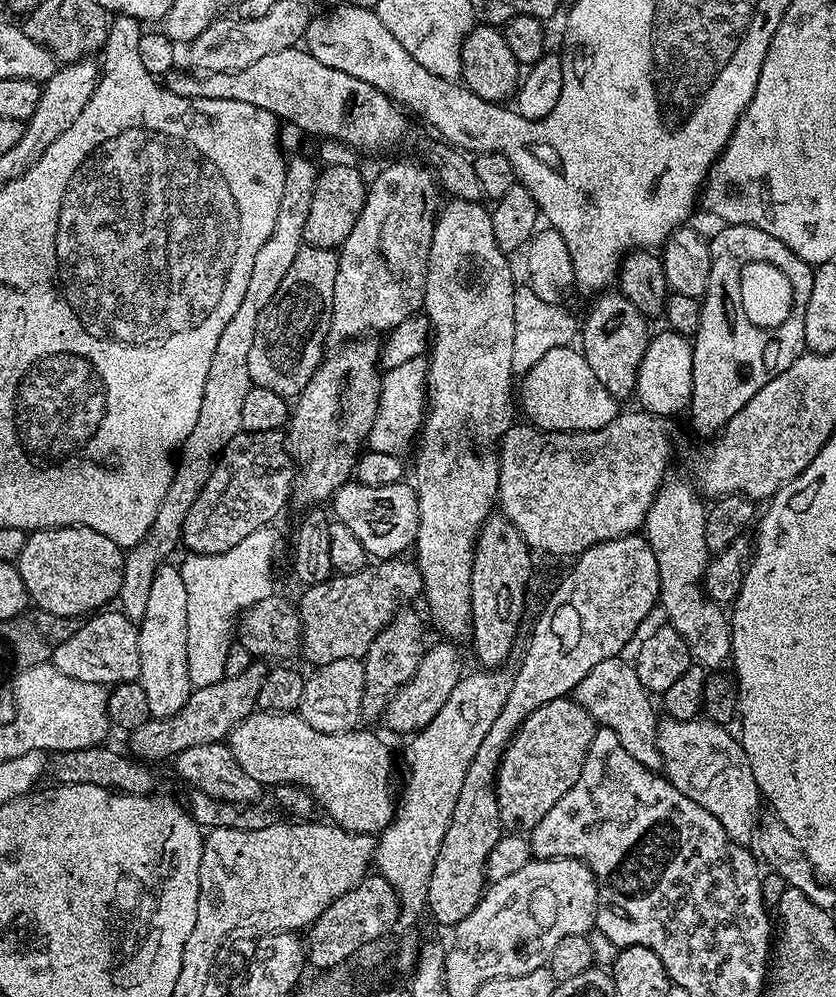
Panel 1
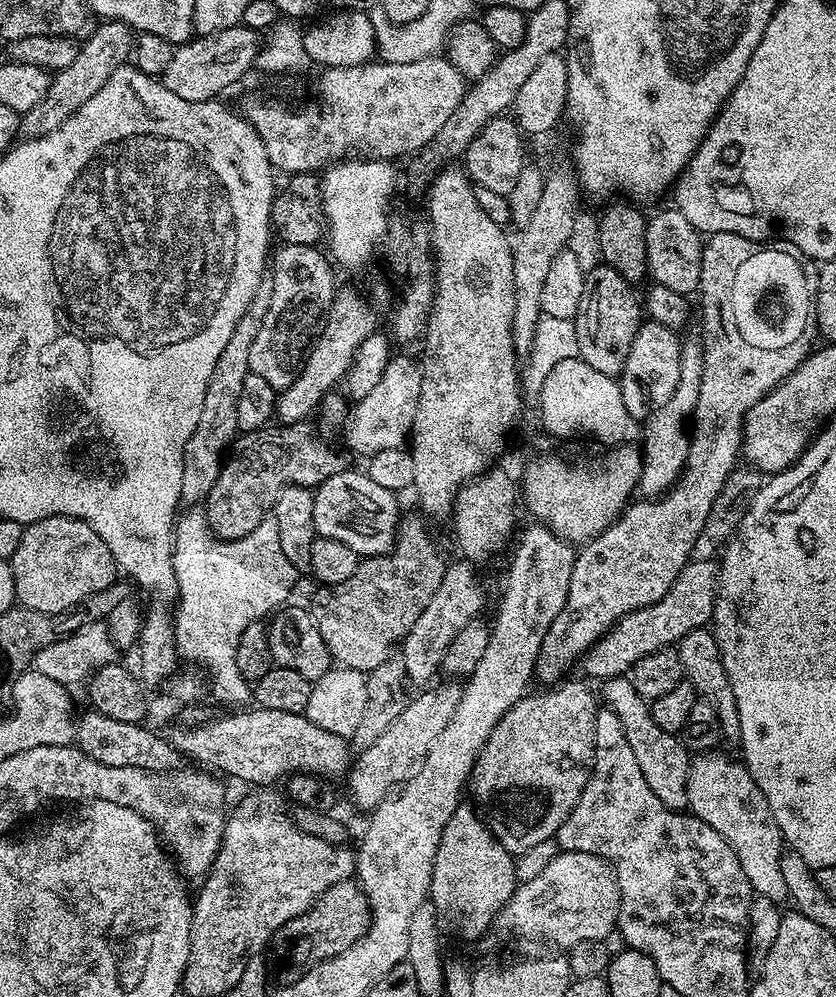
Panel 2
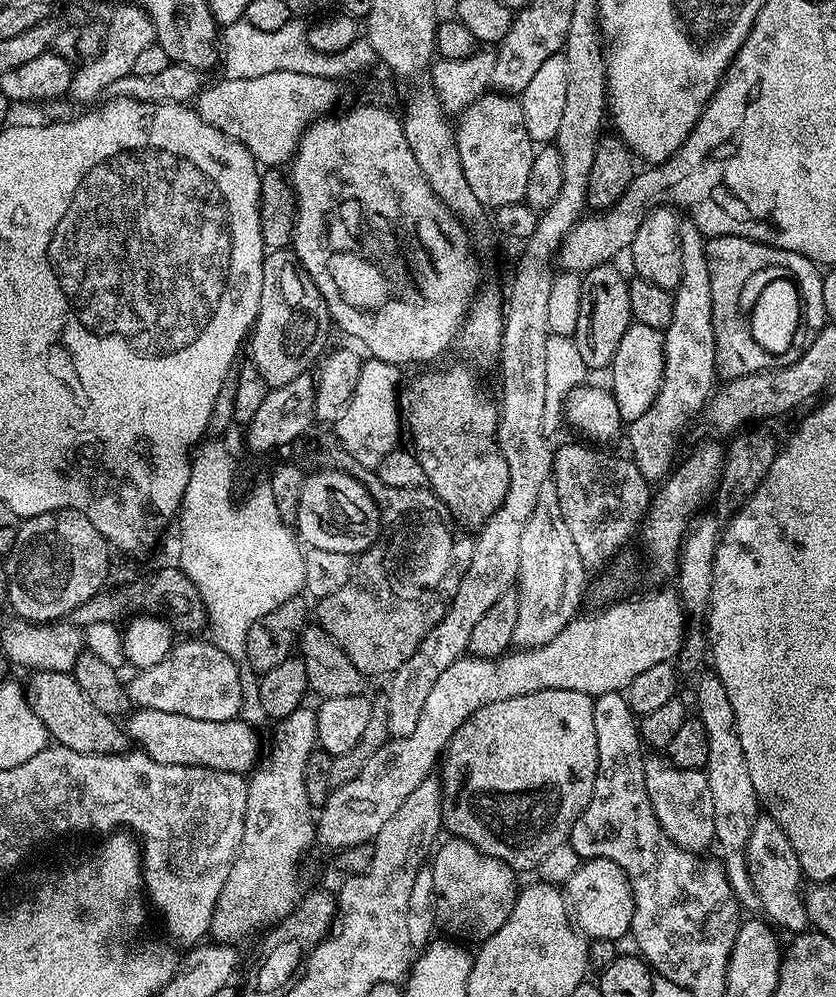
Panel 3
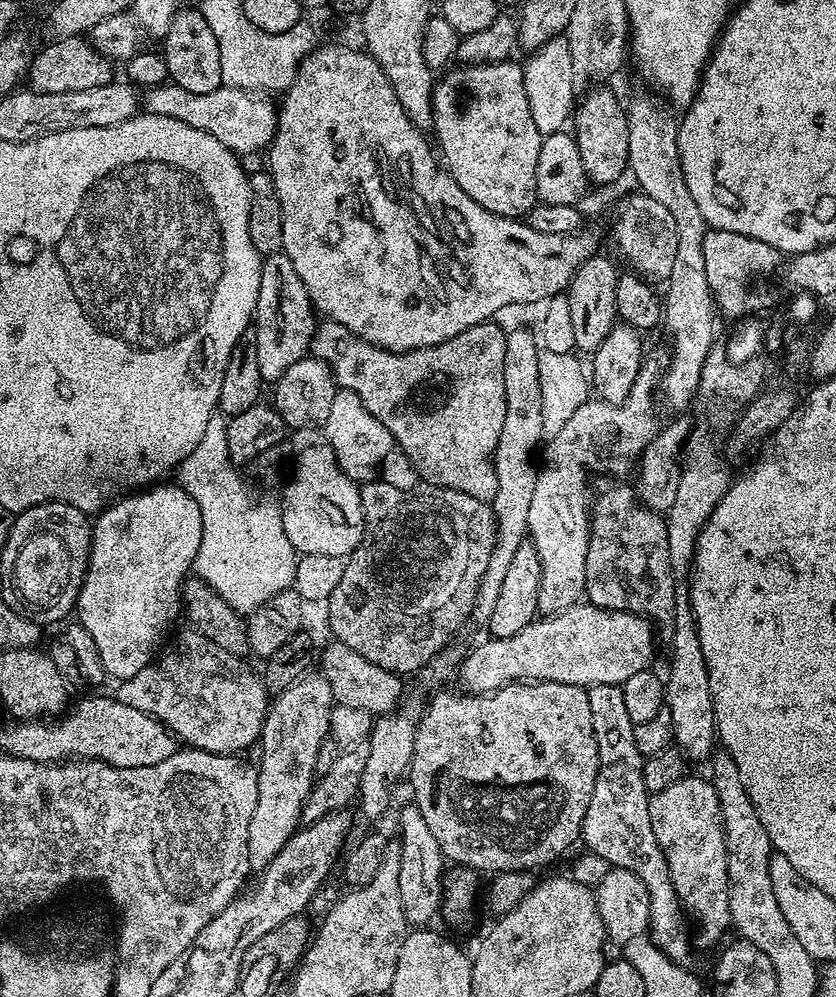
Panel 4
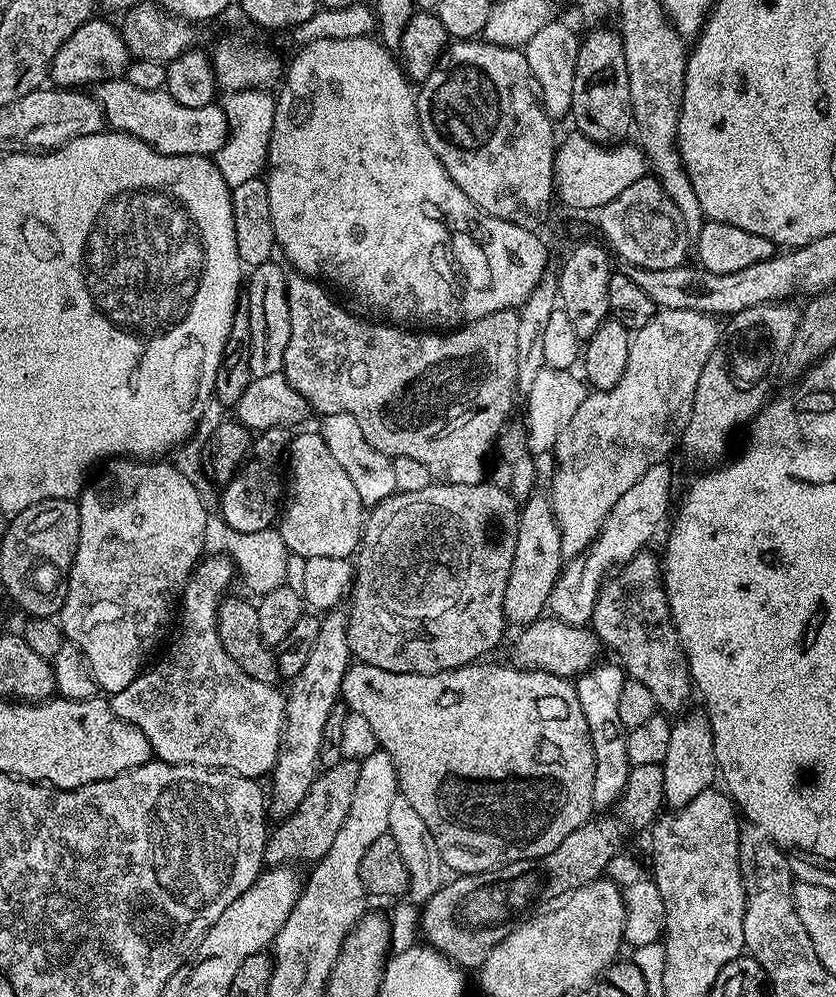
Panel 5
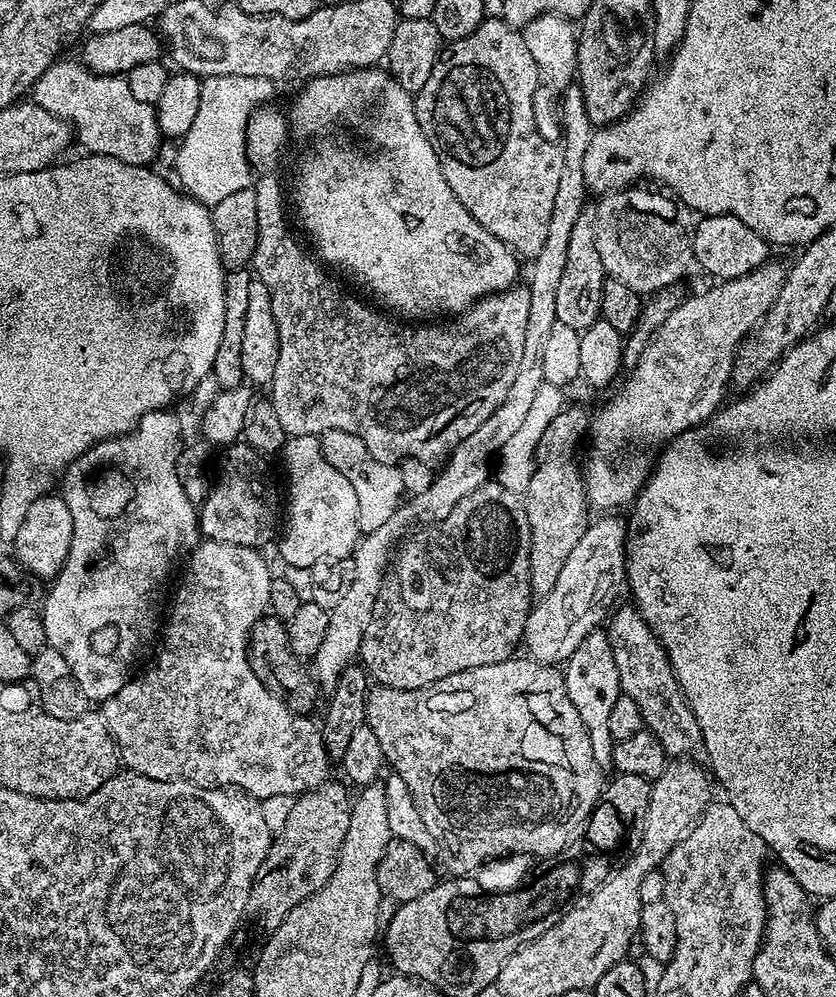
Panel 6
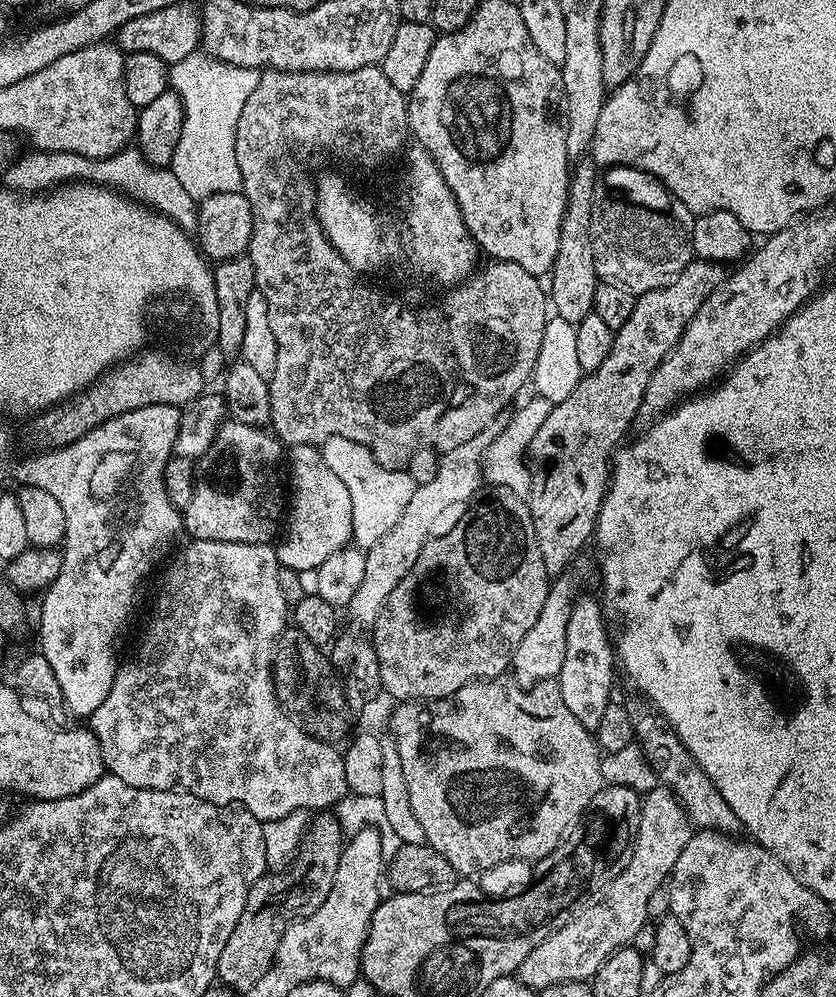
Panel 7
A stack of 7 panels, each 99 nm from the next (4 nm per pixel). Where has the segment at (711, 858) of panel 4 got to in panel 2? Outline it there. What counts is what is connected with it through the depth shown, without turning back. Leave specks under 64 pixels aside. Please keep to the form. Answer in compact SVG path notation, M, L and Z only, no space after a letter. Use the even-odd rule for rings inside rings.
M627 675L615 676L613 680L603 681L603 703L618 714L622 720L622 730L626 730L626 742L630 742L630 750L634 750L634 758L638 762L638 770L642 770L642 778L646 778L646 786L658 794L658 798L667 808L680 810L687 805L686 778L690 753L673 733L661 730L654 723L649 701L644 700L638 690L634 690L631 679Z

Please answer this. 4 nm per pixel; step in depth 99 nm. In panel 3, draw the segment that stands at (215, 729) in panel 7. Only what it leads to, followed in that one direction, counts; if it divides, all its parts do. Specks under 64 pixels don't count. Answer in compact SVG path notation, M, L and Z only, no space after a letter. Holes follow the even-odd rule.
M184 638L184 641L173 643L172 649L166 654L166 658L162 658L162 662L158 662L158 666L150 666L149 668L139 669L135 673L136 677L131 681L127 681L126 687L128 689L129 701L136 708L149 708L150 710L166 710L166 714L186 714L186 718L198 718L199 720L209 720L210 722L222 722L223 720L234 720L241 715L241 707L246 697L246 689L240 685L240 674L236 670L238 668L237 661L232 660L207 639L196 640L200 638Z

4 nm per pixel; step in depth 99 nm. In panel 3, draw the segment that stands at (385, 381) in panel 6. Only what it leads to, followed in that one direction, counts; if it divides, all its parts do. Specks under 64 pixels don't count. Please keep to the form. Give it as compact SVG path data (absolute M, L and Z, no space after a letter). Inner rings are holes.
M466 365L436 367L440 366L417 371L420 373L403 385L398 396L400 410L407 431L412 431L411 447L422 462L427 487L459 523L482 526L502 506L510 486L506 458L496 445L498 408L488 401L479 388L479 378Z

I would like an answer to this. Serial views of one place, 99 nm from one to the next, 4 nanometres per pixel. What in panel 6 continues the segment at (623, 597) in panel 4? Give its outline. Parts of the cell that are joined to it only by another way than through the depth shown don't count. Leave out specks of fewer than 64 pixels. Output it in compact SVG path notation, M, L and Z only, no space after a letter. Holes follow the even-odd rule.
M635 606L619 608L617 607L611 613L606 624L606 631L610 638L610 650L614 650L614 662L618 666L621 693L634 698L634 702L638 702L638 710L642 710L645 729L655 734L662 742L664 753L667 756L670 758L703 757L705 755L704 739L702 738L702 730L698 726L698 718L694 718L694 710L690 710L688 699L684 697L684 691L680 689L680 683L676 680L666 650L660 645L660 639L652 633L652 628L645 622L639 608Z

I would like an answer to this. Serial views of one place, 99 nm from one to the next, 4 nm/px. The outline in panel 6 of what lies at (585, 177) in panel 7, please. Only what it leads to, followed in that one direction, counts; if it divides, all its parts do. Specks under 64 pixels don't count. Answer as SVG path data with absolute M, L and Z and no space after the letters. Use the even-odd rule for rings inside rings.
M585 203L582 214L578 214L578 222L574 222L574 230L570 230L570 246L566 253L566 271L558 281L558 306L556 320L562 326L570 326L570 330L582 333L596 320L601 319L600 303L602 302L602 286L606 273L602 266L602 258L598 258L596 245L596 204Z

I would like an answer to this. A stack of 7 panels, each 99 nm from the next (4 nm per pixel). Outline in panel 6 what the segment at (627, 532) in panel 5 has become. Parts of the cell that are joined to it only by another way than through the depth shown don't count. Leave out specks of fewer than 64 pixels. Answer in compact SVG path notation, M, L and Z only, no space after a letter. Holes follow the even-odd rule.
M604 514L600 521L589 523L588 529L578 538L574 545L574 551L566 557L566 563L562 566L562 571L558 573L558 579L554 581L554 587L550 589L550 594L539 597L533 603L531 612L526 618L524 627L523 647L528 647L527 655L531 659L539 660L541 664L563 665L578 650L582 638L586 634L597 631L605 623L606 617L613 611L617 603L616 595L620 588L626 584L626 524L623 519L619 520L619 515Z

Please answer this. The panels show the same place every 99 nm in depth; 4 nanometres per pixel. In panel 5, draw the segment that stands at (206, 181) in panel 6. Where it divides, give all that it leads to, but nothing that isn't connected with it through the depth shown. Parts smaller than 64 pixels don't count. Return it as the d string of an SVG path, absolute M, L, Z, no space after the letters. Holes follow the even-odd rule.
M259 88L228 92L222 107L228 119L228 140L214 153L216 169L222 174L229 189L260 176L268 163L268 143L274 126L276 98L271 91Z

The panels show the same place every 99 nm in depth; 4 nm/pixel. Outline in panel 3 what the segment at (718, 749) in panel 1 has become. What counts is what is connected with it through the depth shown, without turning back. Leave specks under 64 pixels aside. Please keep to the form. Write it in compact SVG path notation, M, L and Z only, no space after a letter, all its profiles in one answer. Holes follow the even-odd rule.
M766 814L757 815L744 855L748 857L752 891L755 899L760 899L765 914L769 916L767 919L777 929L785 928L788 934L805 931L809 927L809 922L802 895L802 883L800 884L800 880L802 881L800 863L798 854L794 854L794 846L790 846L790 838L782 834L782 826L778 826L778 822L774 822Z

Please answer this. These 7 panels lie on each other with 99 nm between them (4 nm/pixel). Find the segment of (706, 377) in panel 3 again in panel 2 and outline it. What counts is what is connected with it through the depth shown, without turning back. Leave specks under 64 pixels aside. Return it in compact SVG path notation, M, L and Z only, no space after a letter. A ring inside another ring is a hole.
M685 339L680 345L680 369L678 370L678 387L670 394L670 402L652 413L643 421L644 444L640 462L640 482L638 492L644 498L659 498L676 483L686 462L690 421L698 406L698 386L702 386L701 341Z

